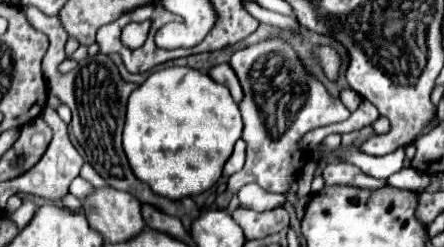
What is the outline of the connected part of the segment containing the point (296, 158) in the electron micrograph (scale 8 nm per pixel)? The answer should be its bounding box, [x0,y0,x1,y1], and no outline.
[216,39,350,209]

